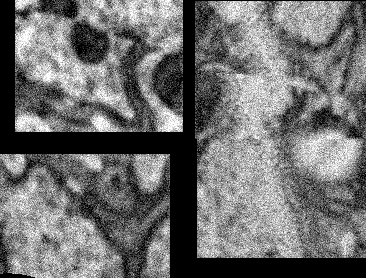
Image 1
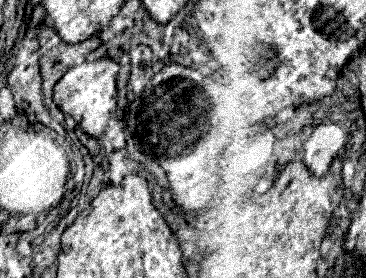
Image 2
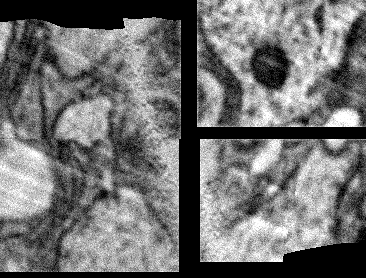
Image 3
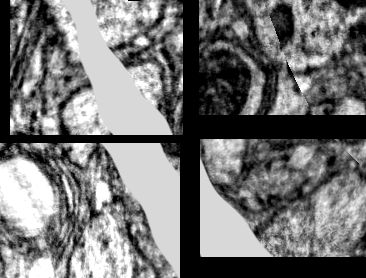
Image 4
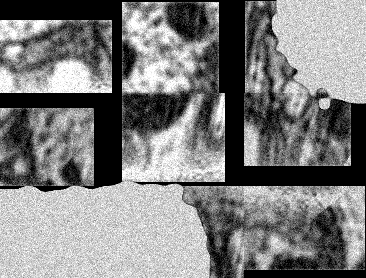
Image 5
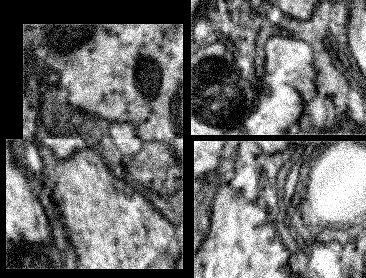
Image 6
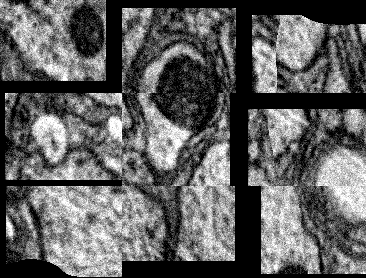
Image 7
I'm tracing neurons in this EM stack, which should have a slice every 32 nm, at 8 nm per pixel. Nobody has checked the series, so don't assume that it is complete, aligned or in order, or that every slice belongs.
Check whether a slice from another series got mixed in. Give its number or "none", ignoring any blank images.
none

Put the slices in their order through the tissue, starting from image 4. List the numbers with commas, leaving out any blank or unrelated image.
4, 6, 5, 2, 3, 1, 7

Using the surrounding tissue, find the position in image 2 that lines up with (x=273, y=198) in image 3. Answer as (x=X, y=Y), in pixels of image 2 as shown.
(x=263, y=193)

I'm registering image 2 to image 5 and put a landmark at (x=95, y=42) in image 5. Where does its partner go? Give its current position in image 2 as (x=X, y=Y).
(x=357, y=112)

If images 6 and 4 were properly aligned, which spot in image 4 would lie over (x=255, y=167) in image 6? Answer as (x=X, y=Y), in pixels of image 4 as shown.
(x=95, y=181)

